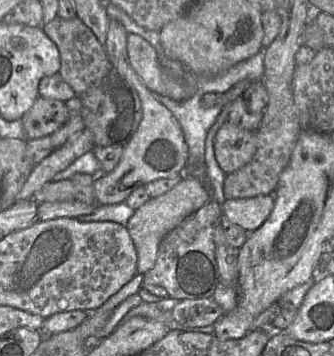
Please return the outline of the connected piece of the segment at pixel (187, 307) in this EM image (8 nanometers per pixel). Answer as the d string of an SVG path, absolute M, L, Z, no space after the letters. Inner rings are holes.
M212 297L182 300L171 309L172 320L180 324L180 330L213 325L224 314Z

